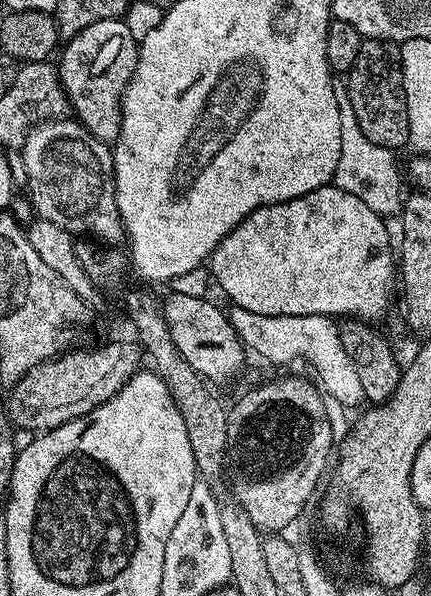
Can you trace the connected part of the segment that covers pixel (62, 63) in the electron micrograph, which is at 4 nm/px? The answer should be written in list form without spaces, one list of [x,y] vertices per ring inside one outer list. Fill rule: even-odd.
[[[122,18],[97,21],[62,44],[57,70],[70,110],[86,131],[105,144],[114,144],[121,133],[123,94],[138,63],[139,43]]]

